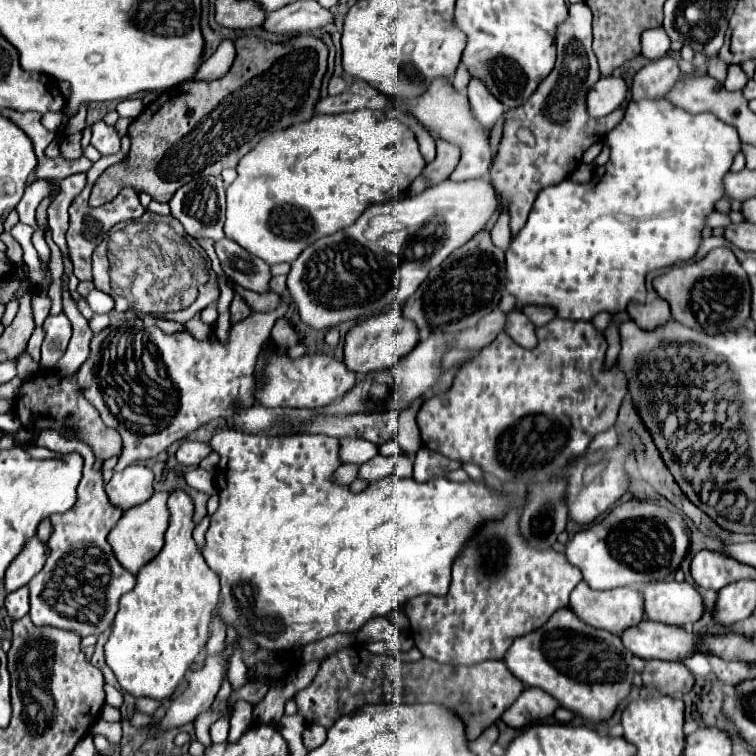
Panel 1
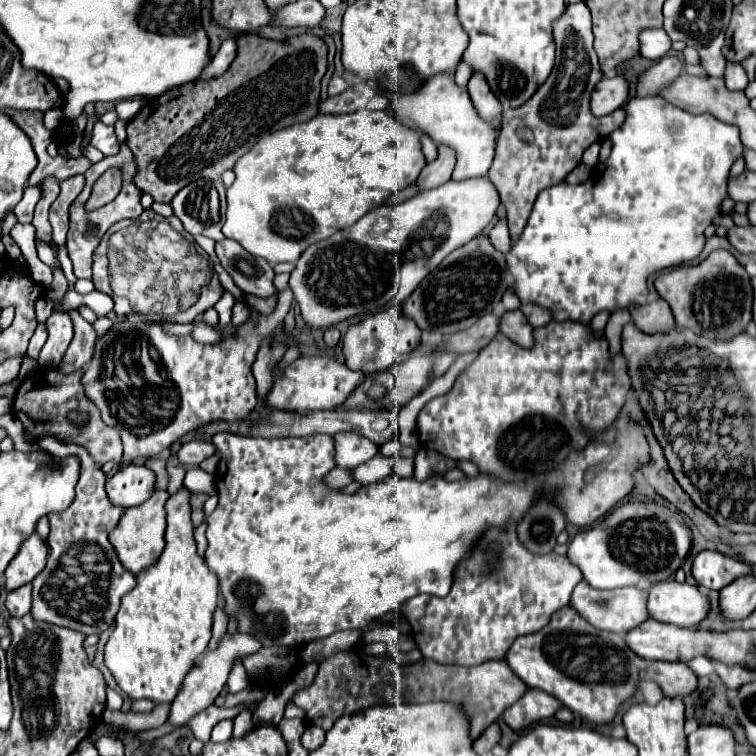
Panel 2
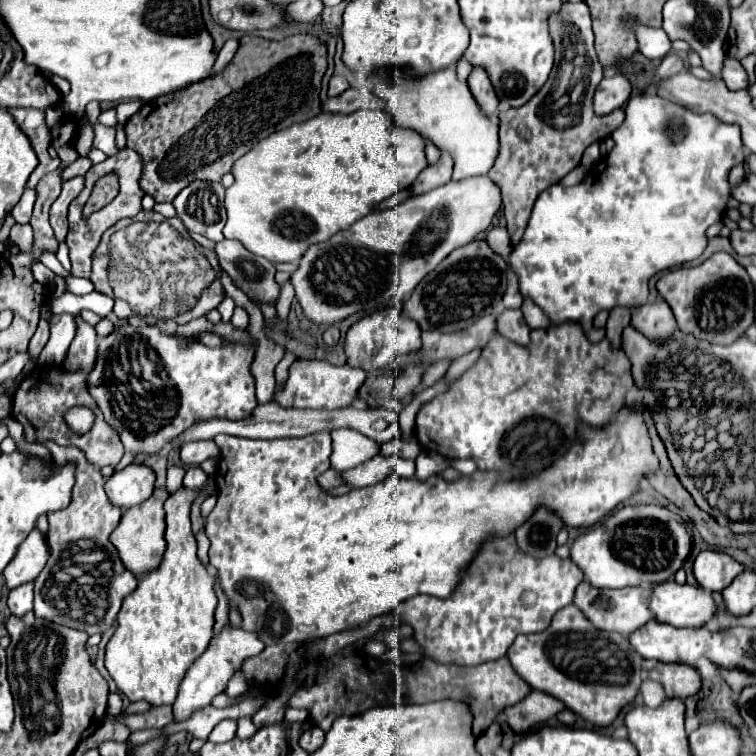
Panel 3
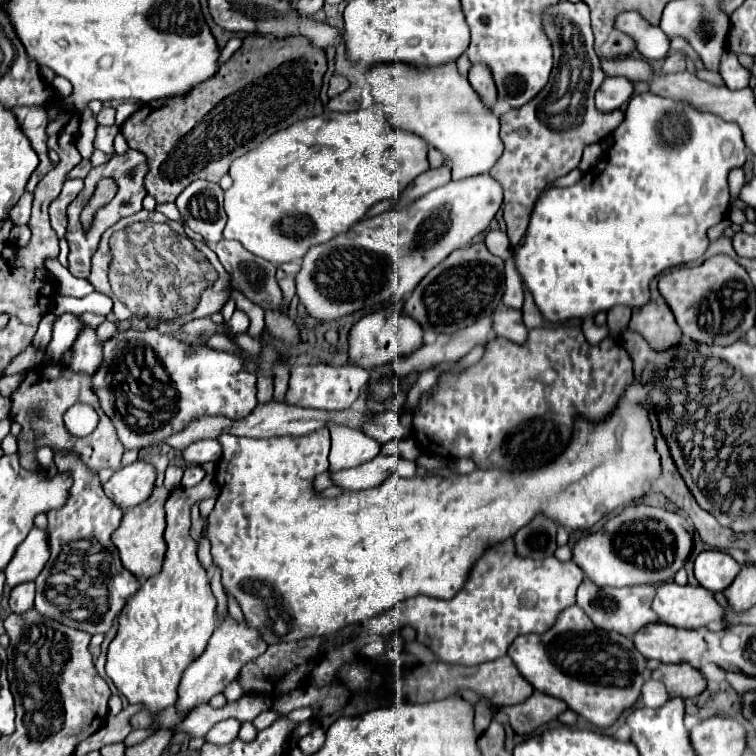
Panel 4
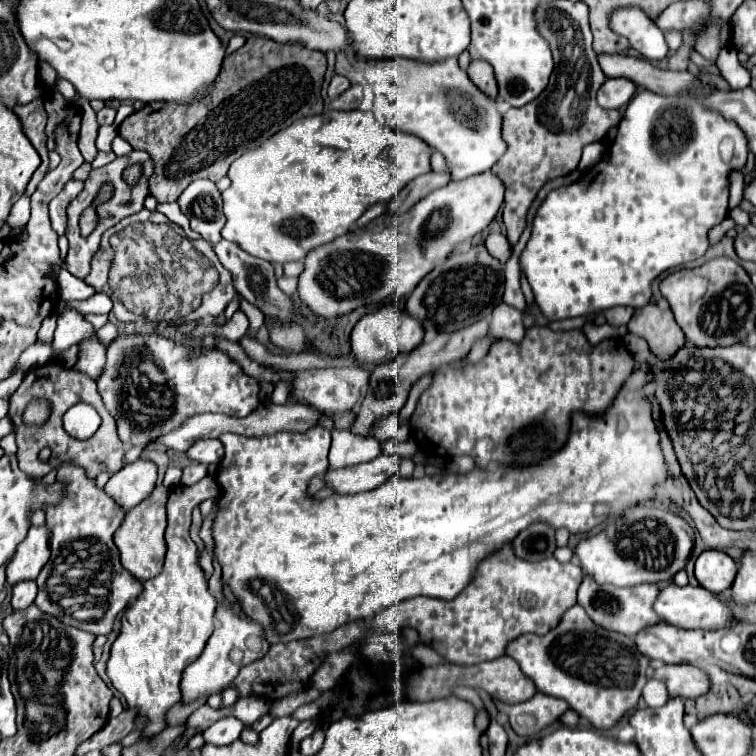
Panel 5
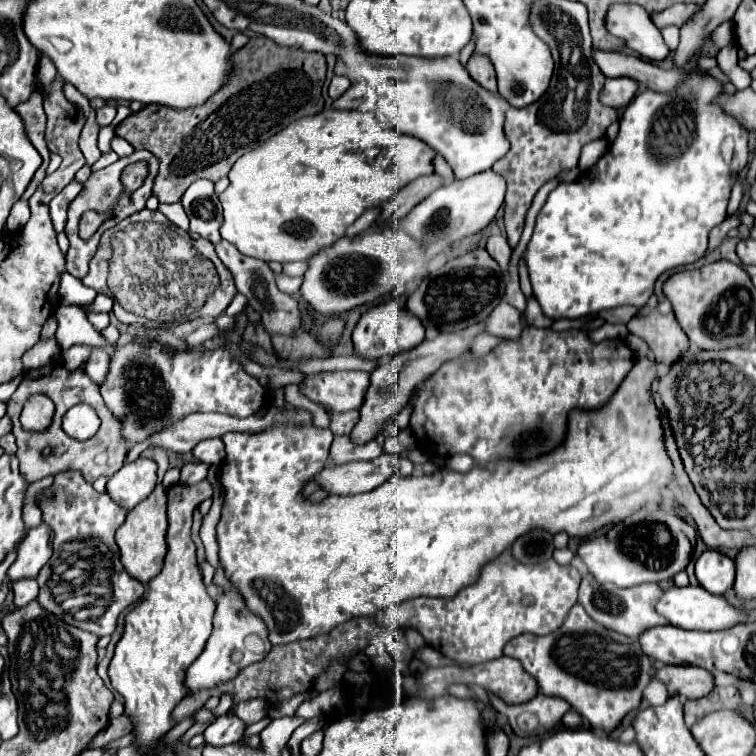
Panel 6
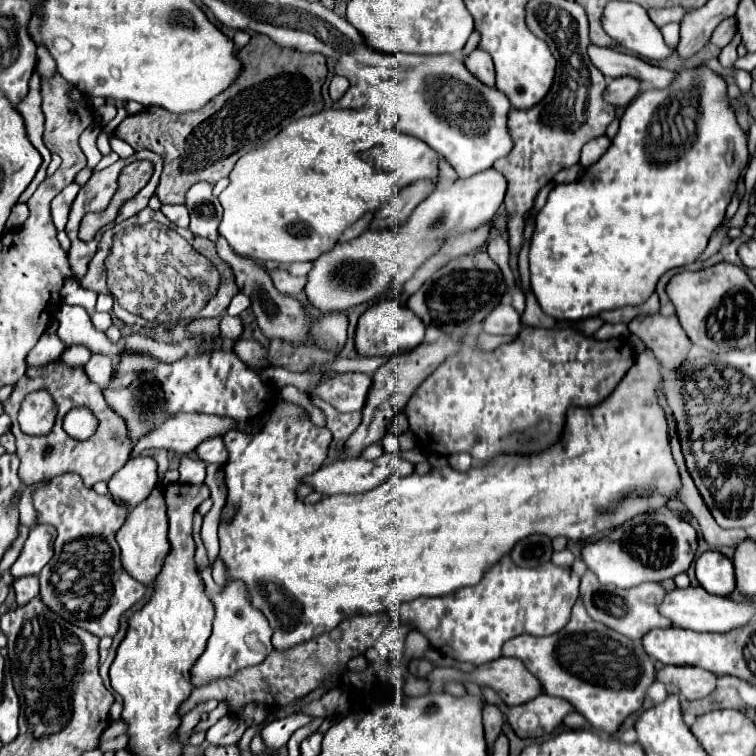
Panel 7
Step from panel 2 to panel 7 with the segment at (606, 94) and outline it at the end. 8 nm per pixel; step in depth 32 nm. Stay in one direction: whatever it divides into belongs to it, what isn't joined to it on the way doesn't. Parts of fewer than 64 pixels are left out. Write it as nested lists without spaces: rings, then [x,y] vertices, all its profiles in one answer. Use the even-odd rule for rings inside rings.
[[[628,76],[614,78],[614,80],[610,80],[610,84],[604,92],[604,98],[614,106],[628,106],[640,92],[640,86],[642,86],[642,82],[636,78],[628,78]]]

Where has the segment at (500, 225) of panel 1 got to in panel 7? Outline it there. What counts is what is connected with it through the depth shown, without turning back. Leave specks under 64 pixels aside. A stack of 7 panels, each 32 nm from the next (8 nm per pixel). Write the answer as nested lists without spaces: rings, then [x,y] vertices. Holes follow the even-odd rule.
[[[498,236],[498,238],[494,238],[494,240],[488,242],[486,252],[490,254],[490,258],[492,258],[492,260],[498,264],[498,268],[502,270],[504,280],[506,280],[506,286],[512,288],[512,286],[514,286],[514,276],[512,276],[512,270],[510,270],[510,266],[508,266],[508,254],[510,254],[508,242]]]

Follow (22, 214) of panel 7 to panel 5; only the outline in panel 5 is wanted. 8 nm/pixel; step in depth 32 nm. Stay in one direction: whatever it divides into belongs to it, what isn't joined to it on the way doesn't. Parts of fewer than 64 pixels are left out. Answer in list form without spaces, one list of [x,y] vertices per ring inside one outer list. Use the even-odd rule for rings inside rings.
[[[22,196],[22,198],[12,206],[12,212],[10,212],[10,216],[8,216],[8,226],[10,226],[12,230],[22,228],[22,226],[26,226],[28,218],[30,218],[30,198],[28,198],[28,196]]]

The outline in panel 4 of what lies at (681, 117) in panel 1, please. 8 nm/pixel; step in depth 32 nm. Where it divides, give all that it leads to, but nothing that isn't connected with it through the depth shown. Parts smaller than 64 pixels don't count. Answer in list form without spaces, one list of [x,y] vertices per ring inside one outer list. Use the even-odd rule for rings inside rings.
[[[642,92],[630,98],[628,108],[624,112],[624,120],[622,124],[614,130],[614,146],[608,150],[610,154],[606,154],[592,170],[586,172],[586,180],[580,180],[574,186],[568,188],[550,188],[544,196],[540,196],[538,204],[534,206],[532,218],[530,218],[530,226],[528,226],[528,236],[526,242],[520,250],[514,252],[514,260],[516,260],[516,268],[522,276],[522,280],[526,282],[528,290],[534,296],[536,306],[540,308],[542,316],[548,322],[562,322],[562,320],[570,320],[570,318],[594,318],[598,312],[602,310],[610,310],[616,304],[622,306],[630,306],[630,308],[640,308],[644,306],[650,298],[650,288],[648,284],[652,282],[654,276],[658,276],[660,272],[692,262],[696,258],[700,258],[706,248],[708,248],[708,238],[706,232],[708,228],[712,228],[714,224],[722,222],[726,218],[728,212],[728,204],[730,204],[730,194],[728,194],[728,172],[732,168],[742,168],[746,162],[746,144],[742,140],[742,132],[736,124],[720,120],[720,116],[710,114],[710,112],[700,112],[696,108],[692,108],[692,104],[688,102],[680,102],[680,100],[668,100],[668,98],[660,98],[652,92]]]

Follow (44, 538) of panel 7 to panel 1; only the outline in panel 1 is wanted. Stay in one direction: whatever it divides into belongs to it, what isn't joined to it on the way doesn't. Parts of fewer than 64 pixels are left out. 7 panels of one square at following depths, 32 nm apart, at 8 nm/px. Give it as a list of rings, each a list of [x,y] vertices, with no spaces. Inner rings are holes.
[[[38,536],[28,540],[28,544],[24,544],[24,552],[20,552],[20,556],[16,556],[16,560],[12,560],[12,564],[8,566],[8,572],[4,576],[6,592],[14,592],[26,586],[44,568],[46,554],[48,548],[38,540]]]

